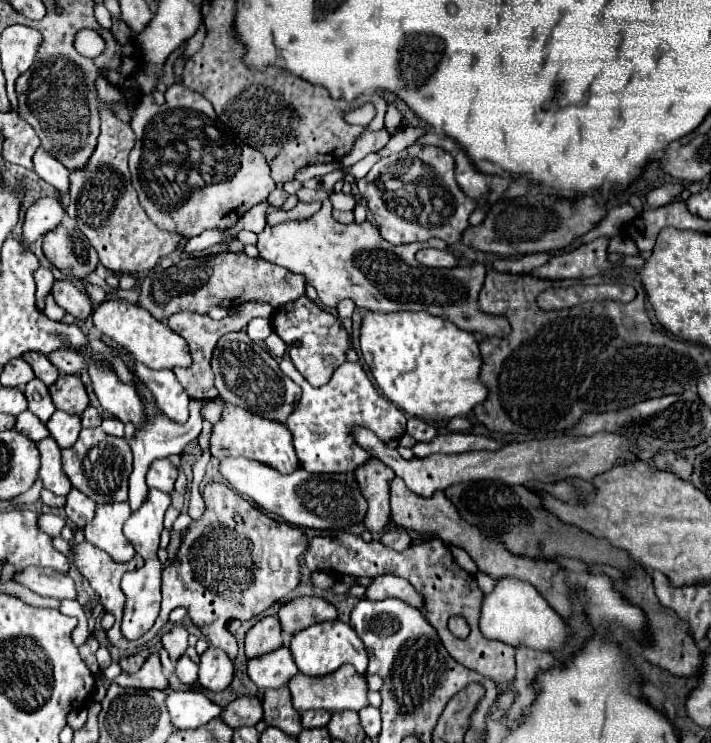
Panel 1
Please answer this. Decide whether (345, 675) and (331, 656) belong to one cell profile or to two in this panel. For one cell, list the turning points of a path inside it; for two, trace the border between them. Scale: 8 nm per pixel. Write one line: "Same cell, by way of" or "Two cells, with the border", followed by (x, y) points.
Two cells, with the border (299, 673), (311, 677), (325, 676), (335, 672), (344, 664), (351, 664), (358, 674), (364, 675)

